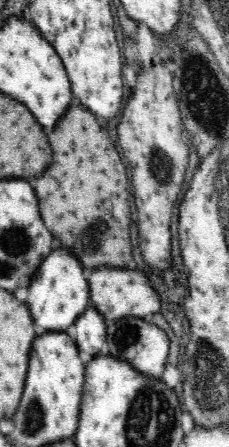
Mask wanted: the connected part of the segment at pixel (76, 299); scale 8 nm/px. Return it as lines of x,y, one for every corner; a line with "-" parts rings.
56,249
42,261
40,271
34,274
34,281
28,287
28,309
34,317
34,323
46,331
66,331
88,307
88,283
82,271
80,261
66,249

